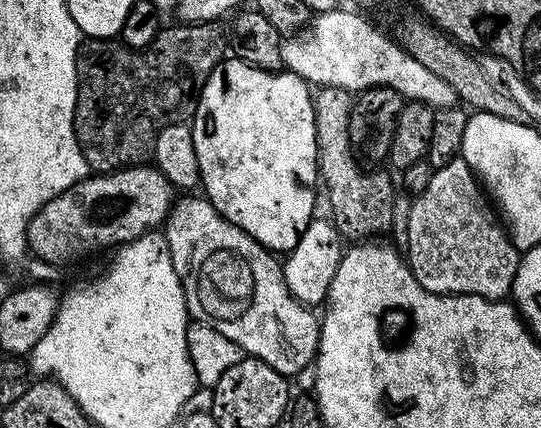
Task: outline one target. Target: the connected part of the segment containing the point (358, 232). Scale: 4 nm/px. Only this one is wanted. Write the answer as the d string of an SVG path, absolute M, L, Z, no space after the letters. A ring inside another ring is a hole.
M321 86L314 95L316 108L316 150L318 152L318 175L322 187L328 190L328 207L332 210L330 222L344 241L368 241L380 234L391 232L391 218L397 184L384 169L363 171L355 159L350 141L350 113L354 99L342 88Z

